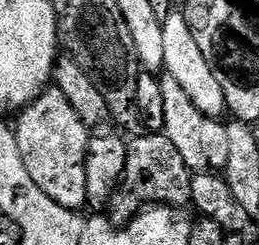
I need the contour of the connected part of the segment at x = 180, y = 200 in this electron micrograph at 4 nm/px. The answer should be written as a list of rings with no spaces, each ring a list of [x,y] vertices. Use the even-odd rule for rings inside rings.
[[[164,133],[145,134],[128,143],[125,173],[120,179],[119,189],[112,195],[113,207],[107,211],[107,217],[114,226],[120,228],[154,204],[174,208],[188,207],[191,202],[192,179],[193,174],[187,164],[183,164],[183,156],[179,156],[175,144],[171,144],[171,140]]]

